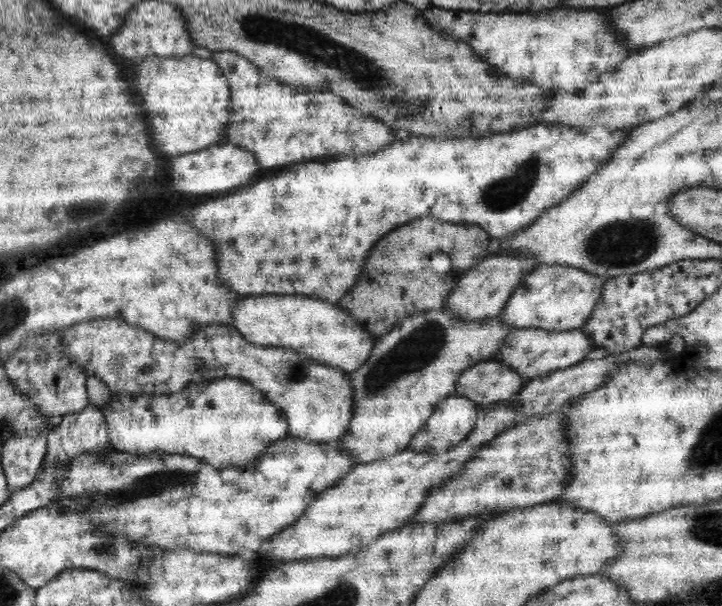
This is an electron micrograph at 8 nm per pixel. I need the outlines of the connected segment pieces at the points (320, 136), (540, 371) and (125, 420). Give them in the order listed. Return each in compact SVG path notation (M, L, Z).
M218 50L211 57L218 63L230 85L230 130L226 136L232 144L256 154L262 168L308 162L340 154L372 154L384 150L400 139L390 125L358 112L332 92L296 92L277 77L262 72L245 56L232 50Z
M542 328L513 329L504 340L504 346L496 352L495 359L510 366L523 379L531 380L582 363L597 347L594 339L584 331L584 328L569 331L548 331Z
M218 377L214 380L205 380L201 382L190 383L186 390L182 389L177 393L150 393L150 394L138 394L138 396L132 396L131 394L118 394L117 392L111 393L111 403L102 409L104 417L106 417L106 425L108 425L108 435L110 435L110 444L114 445L114 448L118 451L129 452L138 455L148 455L149 452L157 452L169 455L188 455L198 460L209 464L212 468L218 468L222 470L230 466L246 466L248 463L255 461L270 445L282 438L289 436L288 423L286 423L286 417L282 418L282 412L280 407L276 408L276 405L272 404L268 397L258 390L258 388L252 387L250 383L244 381L242 378L232 377Z

